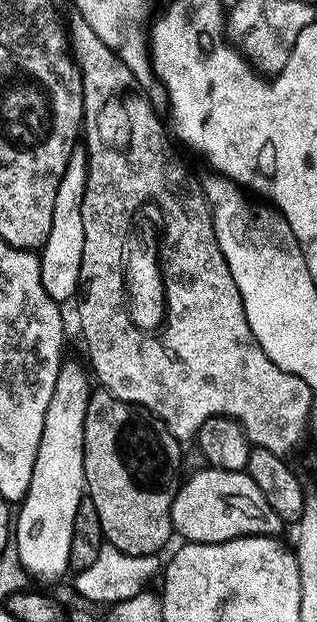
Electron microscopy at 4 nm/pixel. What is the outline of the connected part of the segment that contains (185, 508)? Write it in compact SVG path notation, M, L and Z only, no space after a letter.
M203 469L189 483L185 482L176 495L172 510L172 529L184 538L185 544L218 545L246 537L283 536L286 525L266 501L262 489L242 471Z

